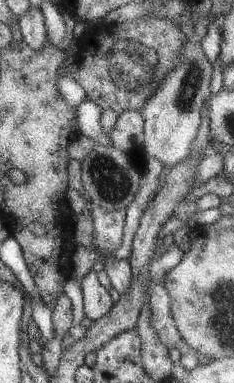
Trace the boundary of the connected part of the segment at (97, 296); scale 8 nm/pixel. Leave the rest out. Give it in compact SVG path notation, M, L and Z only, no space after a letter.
M97 268L90 269L80 282L83 300L83 314L91 321L104 316L113 305L108 291L104 289L100 279L96 277Z

